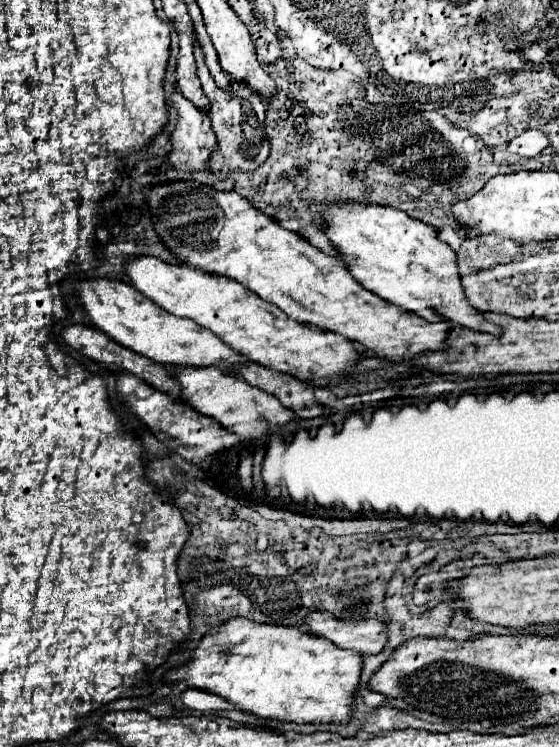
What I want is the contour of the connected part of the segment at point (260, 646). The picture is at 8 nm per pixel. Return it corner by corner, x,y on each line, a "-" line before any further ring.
232,617
212,627
192,651
188,663
170,669
164,679
218,695
246,713
294,723
346,723
362,655
344,651
328,639
284,625
264,625

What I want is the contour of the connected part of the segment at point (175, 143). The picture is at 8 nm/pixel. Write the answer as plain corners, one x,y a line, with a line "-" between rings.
174,89
170,101
172,101
172,107
178,113
176,127
170,133
170,145
172,145
172,151
168,153
170,165
176,167
176,169
182,169
182,171
206,169
208,167
208,157
210,157
212,149
216,147
216,137
214,137
214,133
210,129
210,115
204,113
202,109
198,109
194,103
186,101
186,97
178,89

